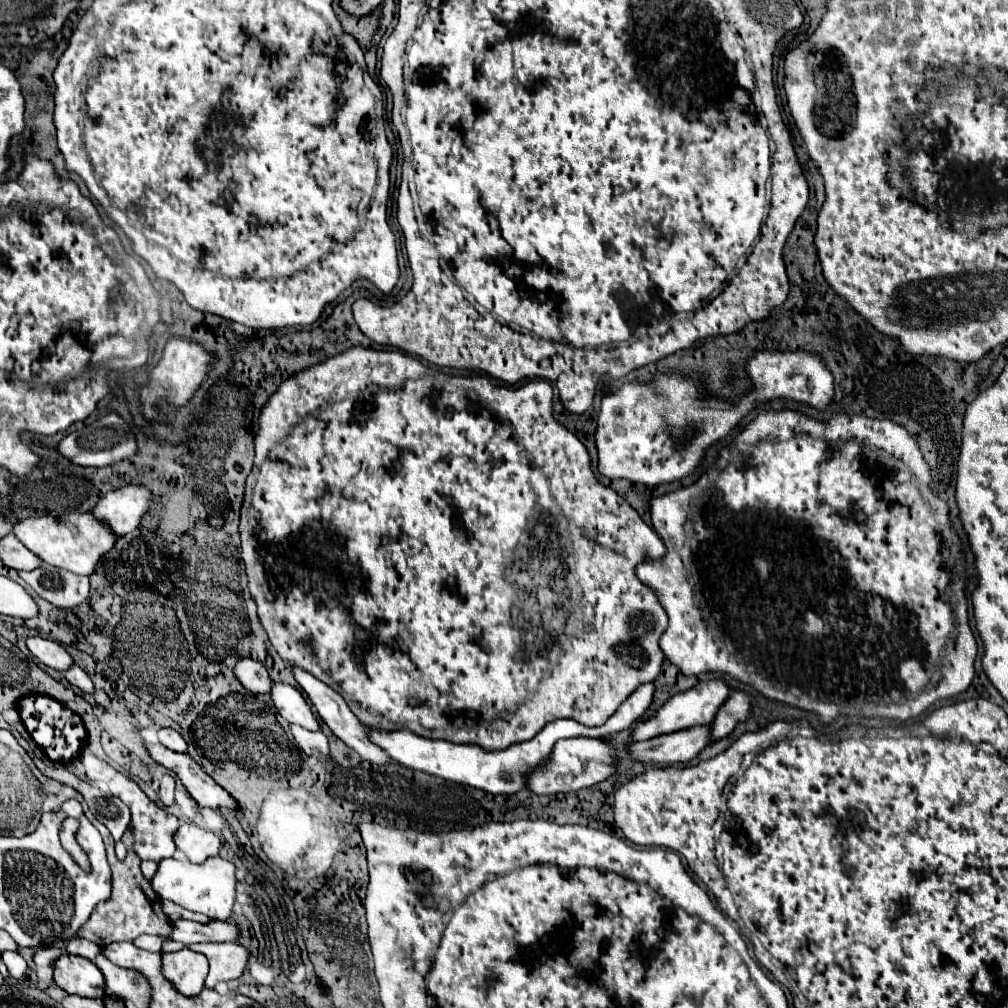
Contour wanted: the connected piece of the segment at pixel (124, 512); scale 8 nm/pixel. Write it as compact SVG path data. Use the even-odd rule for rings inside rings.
M128 483L116 491L102 495L92 513L122 537L140 525L142 517L152 505L152 499L154 495L146 485Z

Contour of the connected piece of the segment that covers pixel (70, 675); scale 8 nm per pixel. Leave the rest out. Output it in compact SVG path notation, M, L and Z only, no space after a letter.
M74 665L72 669L68 669L68 671L64 673L64 677L66 677L72 685L76 685L78 689L82 689L84 693L94 693L94 683L92 683L92 679L90 679L88 673L86 673L84 669L80 669L78 665Z

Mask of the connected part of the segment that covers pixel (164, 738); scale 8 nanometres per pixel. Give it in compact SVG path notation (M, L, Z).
M160 729L158 731L158 737L160 737L160 743L172 751L182 751L182 753L188 753L188 745L186 741L182 739L180 733L176 733L174 729Z

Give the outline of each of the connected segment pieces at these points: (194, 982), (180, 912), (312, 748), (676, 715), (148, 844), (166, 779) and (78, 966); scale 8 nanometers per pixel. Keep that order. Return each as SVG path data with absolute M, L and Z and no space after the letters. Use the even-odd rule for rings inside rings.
M184 947L178 953L164 953L164 977L184 995L198 995L208 975L208 963L202 953Z
M162 903L162 911L170 917L170 919L192 919L192 921L208 921L206 915L198 915L198 913L192 913L192 911L186 911L182 907L178 907L176 903Z
M290 725L296 743L300 745L300 749L306 755L314 755L318 759L326 759L330 755L330 745L328 745L328 737L322 731L308 731L304 727L298 725Z
M724 679L700 681L692 689L676 693L674 697L670 697L666 701L666 705L662 705L652 719L640 723L634 729L632 739L634 741L644 741L644 739L652 739L652 737L658 737L658 735L664 735L664 733L672 733L672 731L680 731L680 729L688 729L688 727L696 727L696 725L708 725L708 723L714 721L714 715L718 713L718 707L728 699L730 691L732 691L732 687Z
M96 761L98 765L92 765L88 763L86 765L86 775L90 779L102 779L112 795L120 797L132 811L132 821L130 821L130 831L132 831L132 837L134 837L134 853L142 859L142 861L154 861L154 863L160 863L162 859L168 859L168 857L176 857L180 851L178 847L174 847L174 831L180 827L180 819L172 813L168 813L166 809L158 807L130 777L126 777L124 773L116 771L112 765L104 763L104 761Z
M168 773L162 777L162 783L160 783L160 799L164 801L164 805L172 805L174 803L174 777Z
M62 955L54 963L54 981L70 995L98 999L104 997L104 975L102 971L80 955Z

